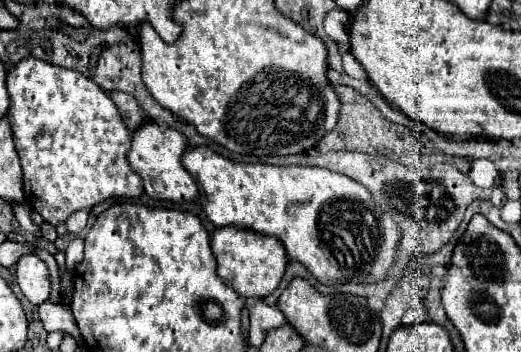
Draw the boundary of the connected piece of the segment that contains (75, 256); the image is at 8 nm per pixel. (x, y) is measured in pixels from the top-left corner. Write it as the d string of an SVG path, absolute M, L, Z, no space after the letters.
M79 237L73 239L73 241L69 243L65 255L67 255L67 267L73 269L73 267L83 259L83 239L79 239Z

